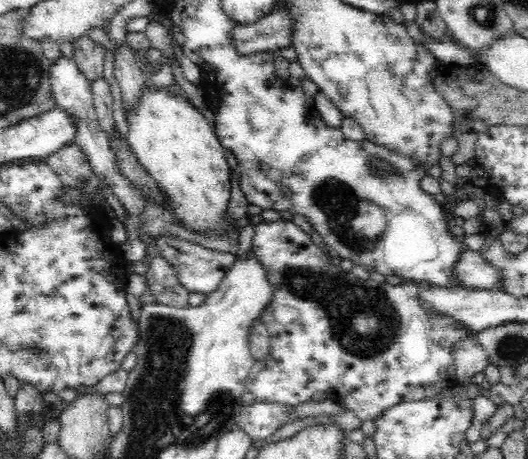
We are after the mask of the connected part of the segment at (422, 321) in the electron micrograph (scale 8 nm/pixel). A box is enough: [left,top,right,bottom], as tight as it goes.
[246,220,478,421]

